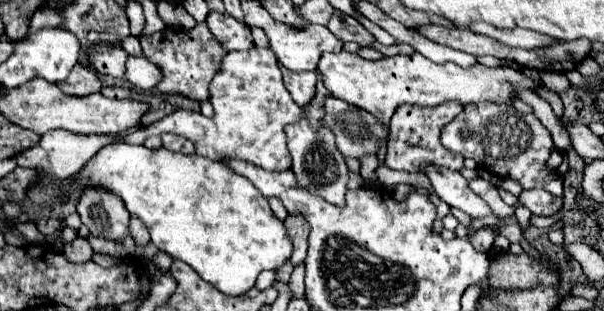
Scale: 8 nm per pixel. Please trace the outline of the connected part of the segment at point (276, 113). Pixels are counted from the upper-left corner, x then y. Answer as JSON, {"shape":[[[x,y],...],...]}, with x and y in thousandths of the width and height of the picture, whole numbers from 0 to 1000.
{"shape":[[[419,151],[412,164],[376,170],[366,196],[366,222],[349,260],[346,293],[346,325],[356,357],[349,383],[326,357],[296,350],[286,370],[247,402],[243,415],[217,428],[207,441],[207,453],[237,466],[240,441],[290,428],[323,460],[323,498],[343,505],[349,518],[376,524],[382,511],[399,511],[442,550],[475,550],[482,537],[472,428],[465,428],[462,408],[492,389],[492,376],[498,376],[498,350],[485,331],[478,293],[472,286],[465,222],[449,158]]]}

